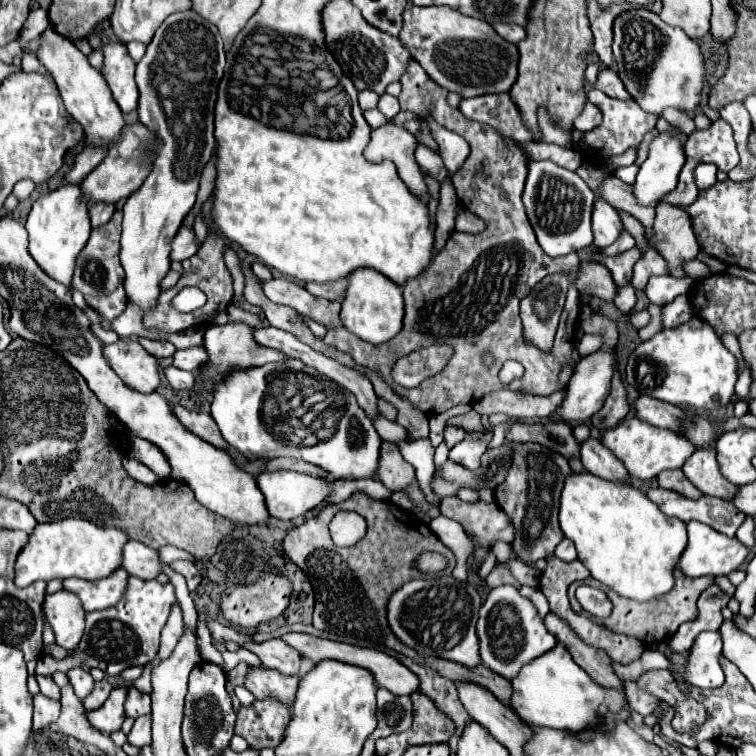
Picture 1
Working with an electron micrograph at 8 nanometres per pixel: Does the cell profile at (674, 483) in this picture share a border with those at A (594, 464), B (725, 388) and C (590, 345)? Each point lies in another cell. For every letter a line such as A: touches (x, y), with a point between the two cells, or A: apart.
A: apart
B: apart
C: apart

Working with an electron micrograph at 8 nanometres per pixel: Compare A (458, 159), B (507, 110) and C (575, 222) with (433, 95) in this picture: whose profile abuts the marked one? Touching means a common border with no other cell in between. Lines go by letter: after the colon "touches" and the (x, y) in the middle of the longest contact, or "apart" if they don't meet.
A: touches (455, 133)
B: touches (489, 125)
C: touches (528, 220)

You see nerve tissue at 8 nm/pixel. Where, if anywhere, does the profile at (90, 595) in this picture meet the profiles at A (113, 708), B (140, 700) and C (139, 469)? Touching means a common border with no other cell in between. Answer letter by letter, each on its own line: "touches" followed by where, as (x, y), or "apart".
A: apart
B: apart
C: apart

